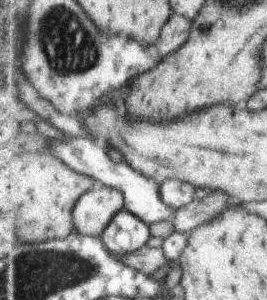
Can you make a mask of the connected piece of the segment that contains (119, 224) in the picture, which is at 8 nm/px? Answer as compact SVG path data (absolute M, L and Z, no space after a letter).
M123 209L111 221L103 233L102 240L106 247L115 255L129 255L146 247L153 237L152 227L143 219Z

